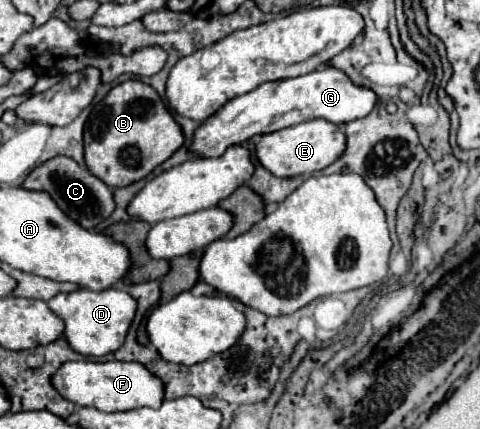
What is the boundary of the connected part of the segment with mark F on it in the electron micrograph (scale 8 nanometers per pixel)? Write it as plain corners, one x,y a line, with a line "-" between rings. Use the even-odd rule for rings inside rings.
69,361
63,363
51,377
51,385
59,391
59,395
75,405
95,407
99,411
129,411
139,407
153,407
161,405
161,381
153,377
141,363
125,363
125,361
107,361
107,363
93,363
93,361

